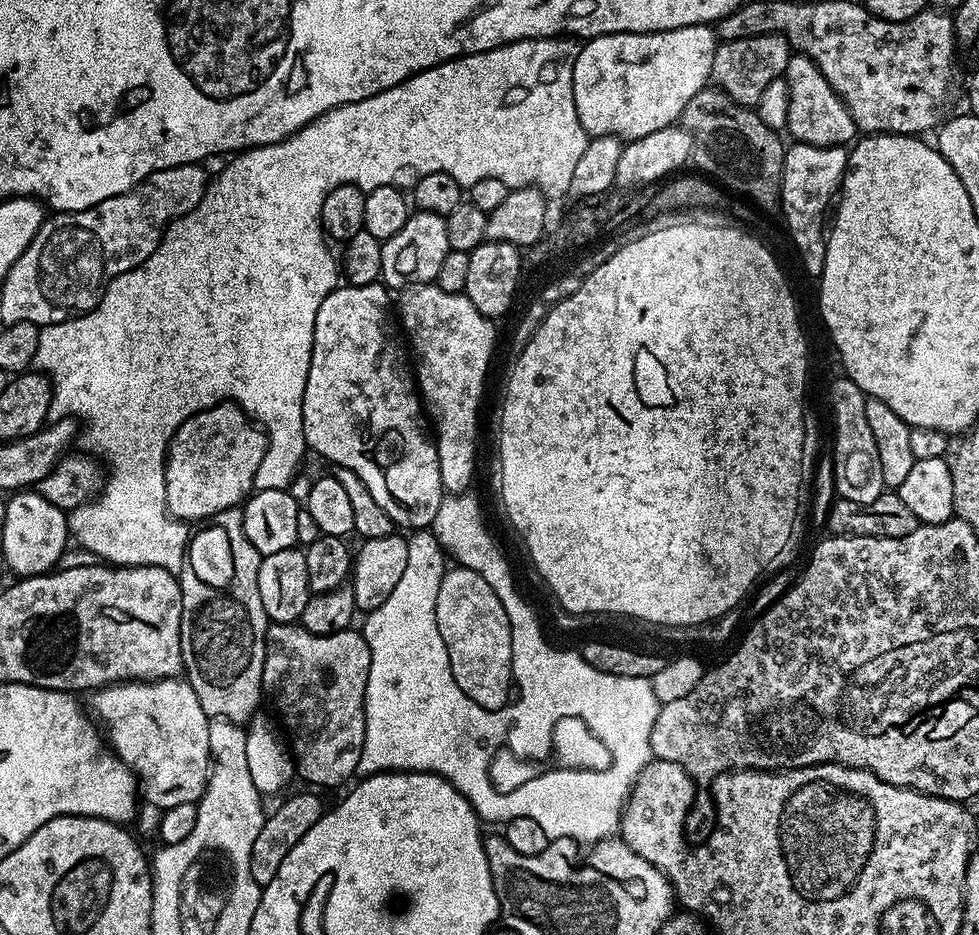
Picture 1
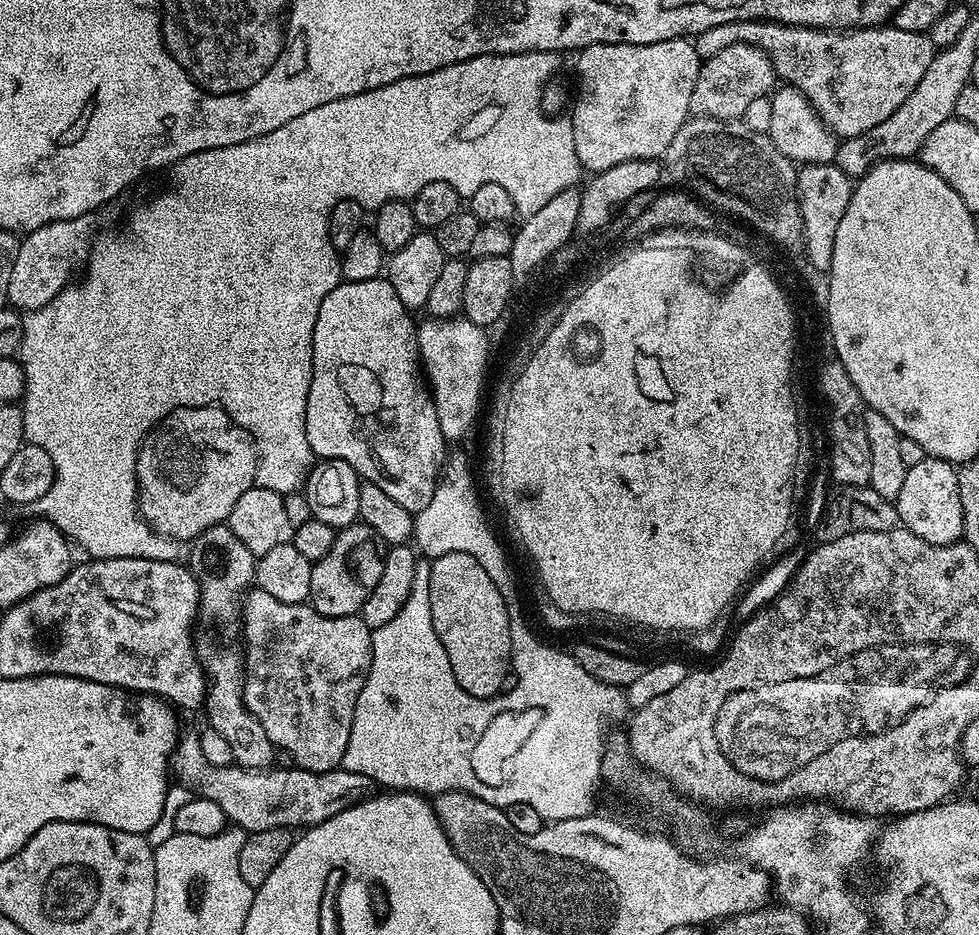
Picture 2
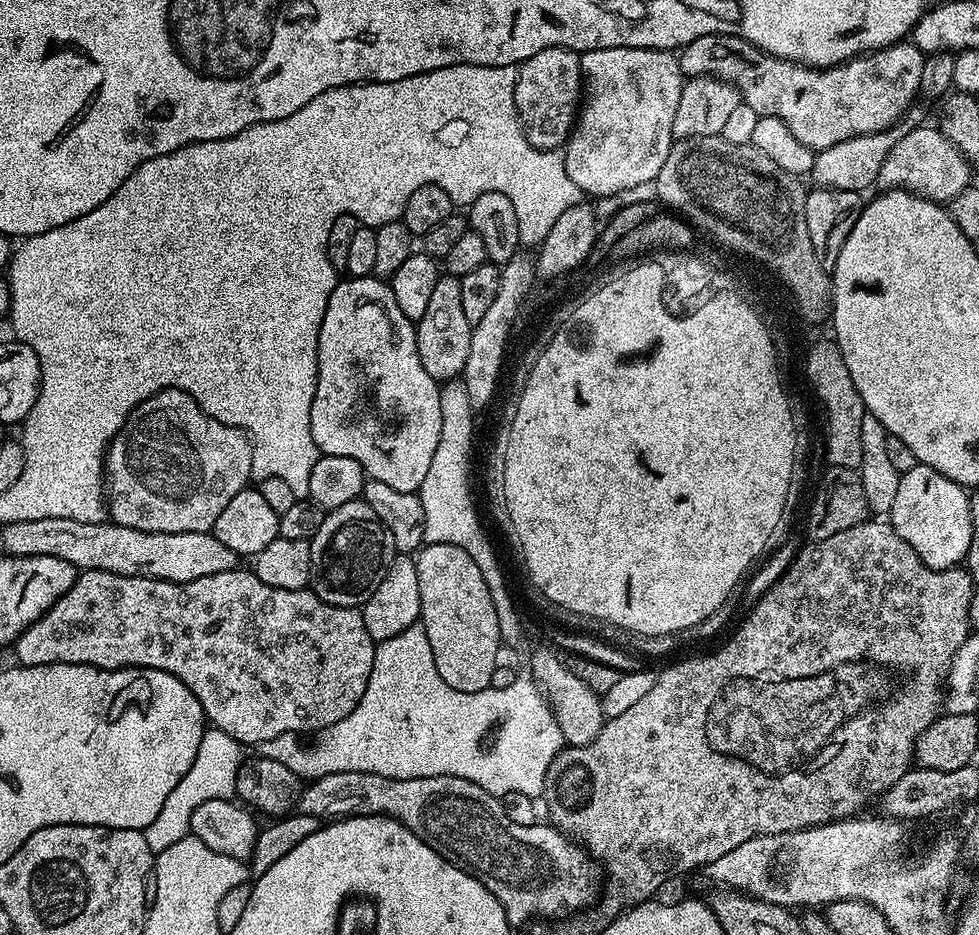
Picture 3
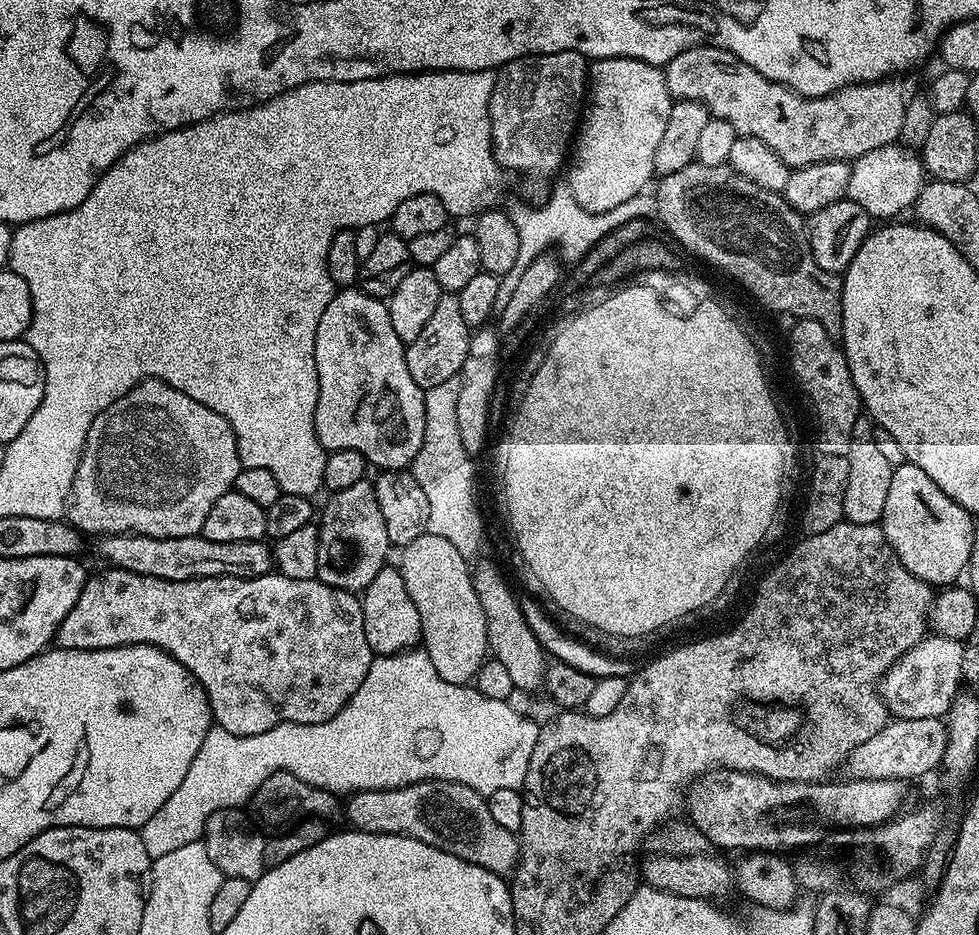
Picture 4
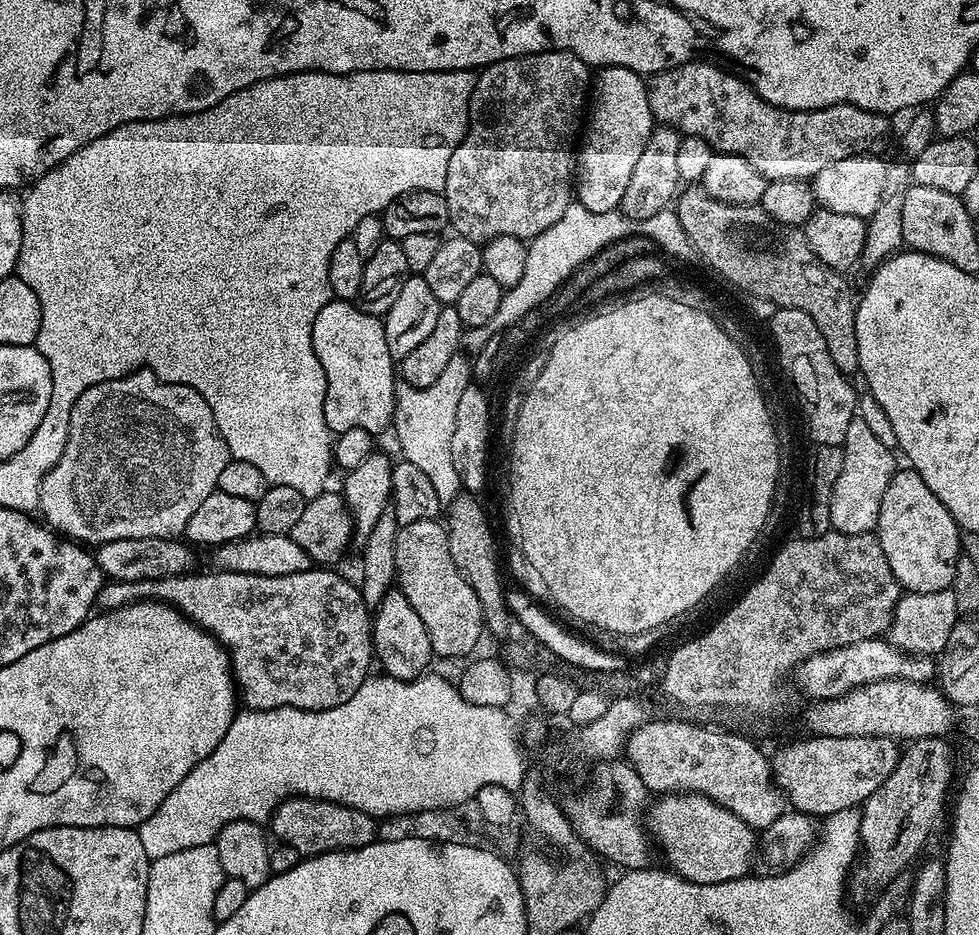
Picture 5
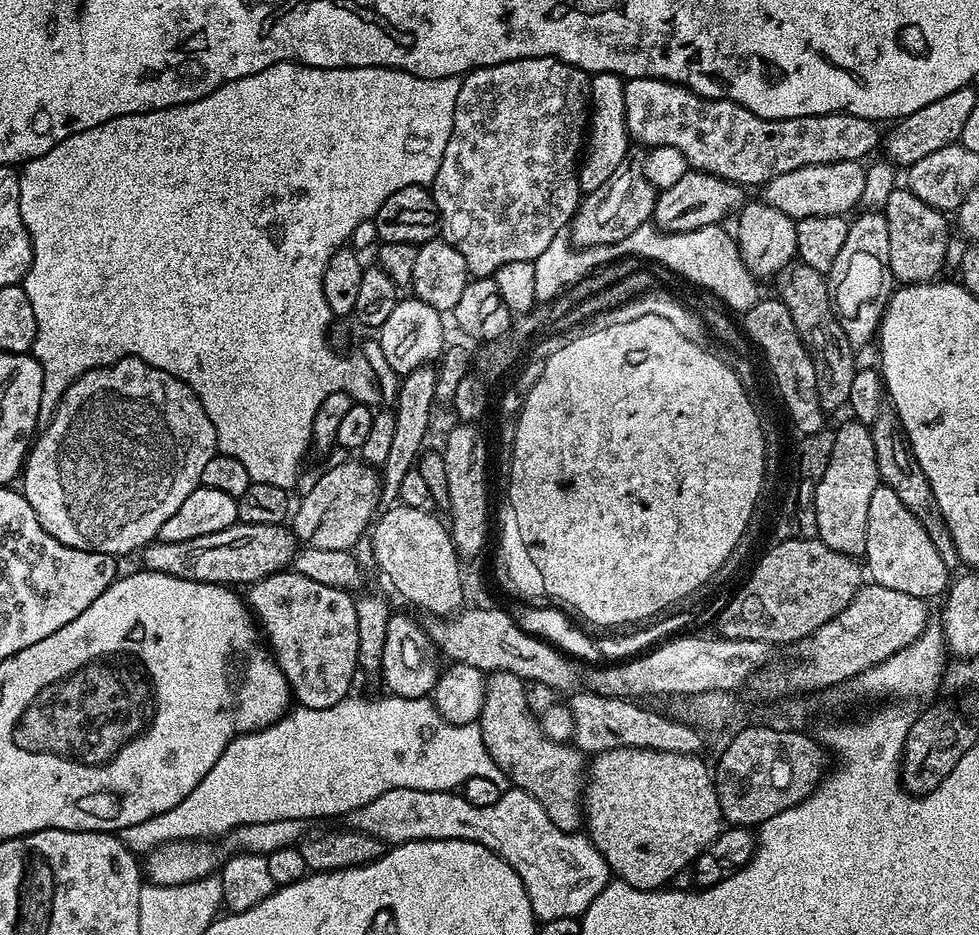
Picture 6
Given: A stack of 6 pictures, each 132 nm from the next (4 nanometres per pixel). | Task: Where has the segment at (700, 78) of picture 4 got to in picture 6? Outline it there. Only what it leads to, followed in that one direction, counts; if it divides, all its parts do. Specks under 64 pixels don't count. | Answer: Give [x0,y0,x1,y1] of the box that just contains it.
[624,76,882,186]

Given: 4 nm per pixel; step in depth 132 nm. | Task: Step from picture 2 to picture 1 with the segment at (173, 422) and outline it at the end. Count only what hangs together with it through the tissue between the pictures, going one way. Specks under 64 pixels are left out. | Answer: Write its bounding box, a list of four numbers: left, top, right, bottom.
[162,402,267,522]

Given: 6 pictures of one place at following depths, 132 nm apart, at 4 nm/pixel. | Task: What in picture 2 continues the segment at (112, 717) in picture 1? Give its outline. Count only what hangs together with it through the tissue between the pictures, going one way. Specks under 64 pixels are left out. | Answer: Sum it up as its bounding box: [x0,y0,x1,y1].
[170,734,374,833]

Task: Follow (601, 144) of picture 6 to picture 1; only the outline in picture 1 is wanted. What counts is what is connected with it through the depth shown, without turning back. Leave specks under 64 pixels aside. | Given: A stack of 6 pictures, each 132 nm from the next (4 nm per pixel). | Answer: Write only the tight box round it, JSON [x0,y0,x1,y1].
[574,24,718,142]

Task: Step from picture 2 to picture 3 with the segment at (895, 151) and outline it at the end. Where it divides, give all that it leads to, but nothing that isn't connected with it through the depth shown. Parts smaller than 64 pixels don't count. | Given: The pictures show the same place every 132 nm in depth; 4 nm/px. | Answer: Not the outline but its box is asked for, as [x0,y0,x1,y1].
[811,106,924,193]

